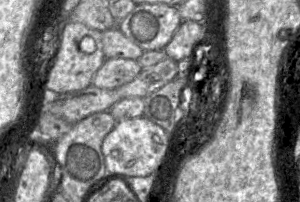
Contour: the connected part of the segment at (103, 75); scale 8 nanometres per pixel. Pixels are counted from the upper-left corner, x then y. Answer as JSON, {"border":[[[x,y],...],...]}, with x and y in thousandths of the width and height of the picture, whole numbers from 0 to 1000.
{"border":[[[420,287],[353,292],[307,391],[307,421],[377,446],[437,406],[473,351],[457,297]]]}

